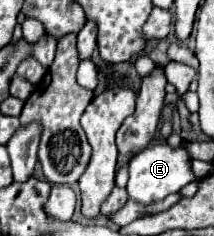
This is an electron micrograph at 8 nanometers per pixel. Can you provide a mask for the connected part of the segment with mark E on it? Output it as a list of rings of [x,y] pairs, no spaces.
[[[155,145],[155,147],[143,149],[129,163],[129,183],[127,183],[129,199],[137,201],[141,205],[151,205],[155,201],[165,199],[169,193],[181,191],[187,183],[195,181],[189,161],[191,161],[191,157],[187,155],[187,151],[183,147],[171,149],[169,145]]]

